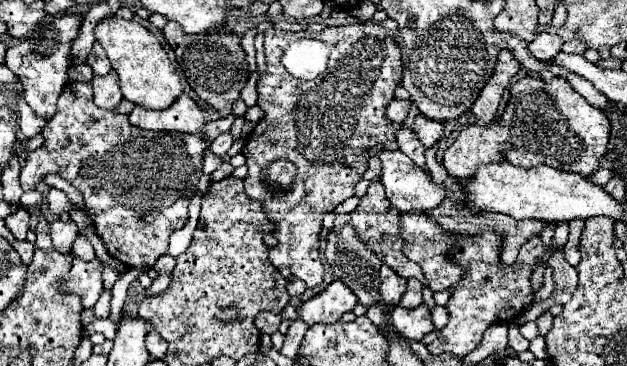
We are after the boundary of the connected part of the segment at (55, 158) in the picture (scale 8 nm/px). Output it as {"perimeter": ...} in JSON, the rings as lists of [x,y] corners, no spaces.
{"perimeter":[[[70,82],[70,84],[64,86],[64,92],[60,94],[60,104],[58,104],[56,116],[46,124],[46,128],[44,128],[44,132],[42,132],[44,144],[42,144],[38,150],[26,154],[26,162],[22,164],[20,184],[22,184],[22,190],[32,190],[32,188],[42,180],[44,174],[50,174],[50,172],[60,174],[62,178],[66,178],[68,182],[72,182],[72,184],[82,192],[82,196],[84,196],[84,200],[86,200],[86,212],[90,214],[90,218],[92,218],[92,222],[94,222],[94,230],[96,230],[96,234],[102,238],[102,242],[106,244],[108,252],[110,252],[116,260],[120,260],[122,264],[126,264],[126,266],[130,266],[130,268],[152,268],[152,266],[156,264],[156,260],[168,252],[168,238],[170,238],[170,234],[172,234],[174,230],[180,230],[180,228],[186,224],[186,220],[188,220],[188,202],[190,202],[190,198],[194,196],[194,192],[198,190],[198,180],[200,180],[200,176],[202,176],[202,156],[204,156],[204,150],[208,148],[210,140],[218,138],[222,132],[228,132],[232,124],[234,124],[234,116],[226,116],[226,118],[220,118],[220,120],[216,120],[216,122],[204,124],[204,128],[202,128],[200,132],[196,132],[196,134],[154,132],[154,136],[146,136],[146,132],[144,132],[144,136],[142,136],[140,128],[128,124],[128,116],[126,116],[126,114],[116,114],[116,112],[112,112],[112,110],[102,110],[102,108],[98,108],[98,106],[92,102],[92,86],[90,86],[90,84]]]}

